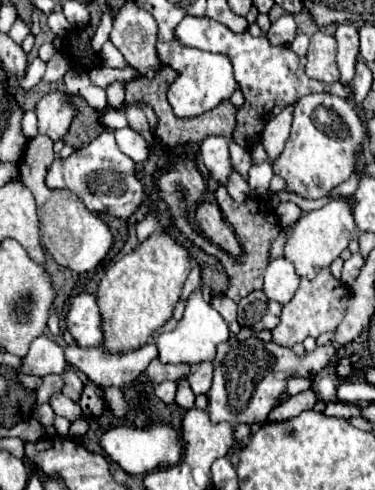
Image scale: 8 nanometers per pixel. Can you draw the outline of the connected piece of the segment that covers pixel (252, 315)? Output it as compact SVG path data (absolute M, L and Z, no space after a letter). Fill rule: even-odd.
M252 291L238 303L238 323L254 331L274 329L280 323L282 305L270 301L264 291Z

